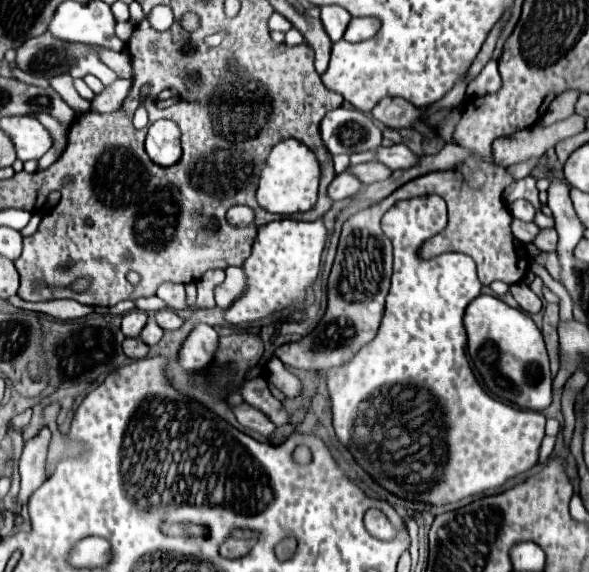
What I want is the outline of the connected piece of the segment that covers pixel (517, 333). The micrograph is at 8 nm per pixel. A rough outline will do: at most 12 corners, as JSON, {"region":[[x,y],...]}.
{"region":[[494,295],[466,307],[484,385],[518,407],[552,403],[540,329]]}

